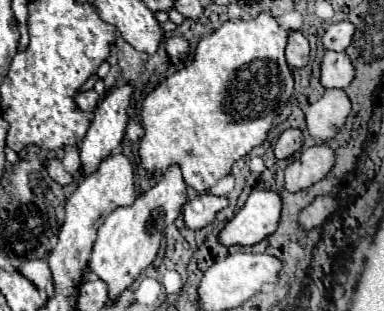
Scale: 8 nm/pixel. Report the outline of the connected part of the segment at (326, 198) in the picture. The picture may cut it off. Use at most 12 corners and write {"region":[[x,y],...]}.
{"region":[[332,194],[318,196],[300,212],[302,228],[310,230],[338,208]]}

